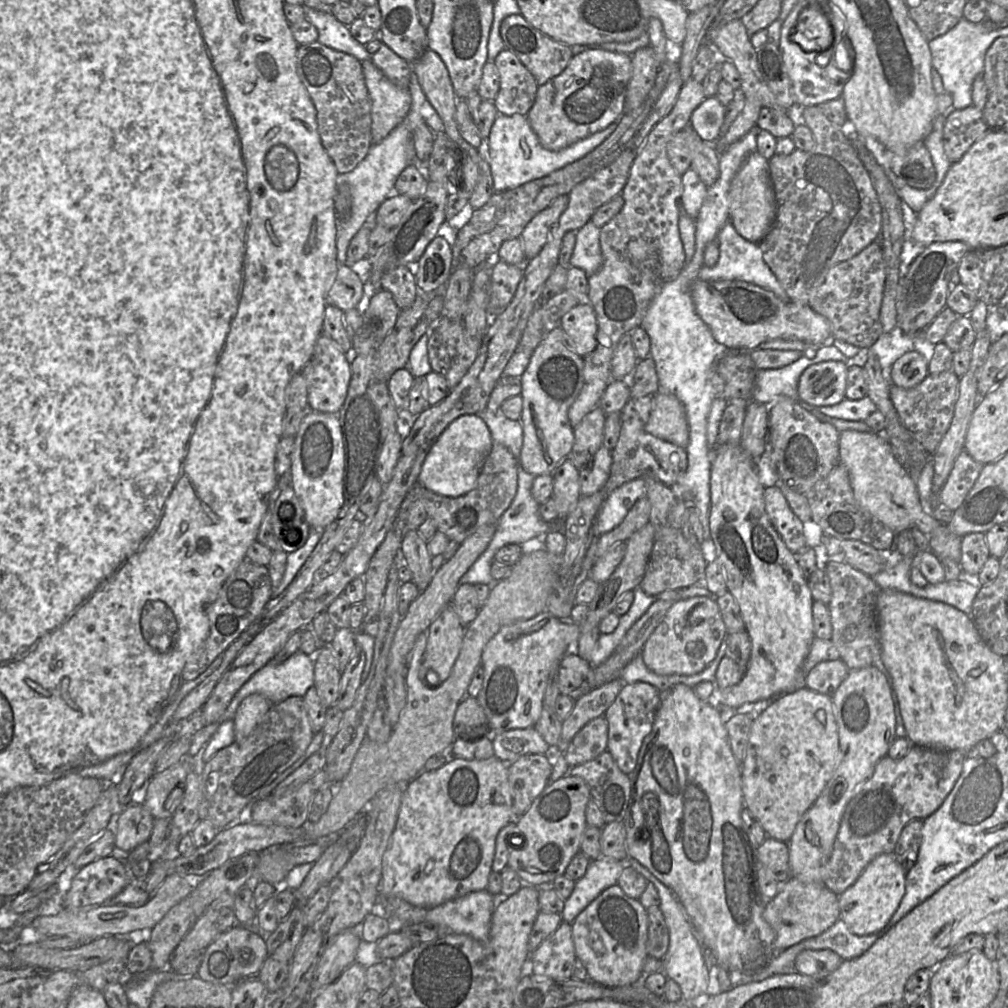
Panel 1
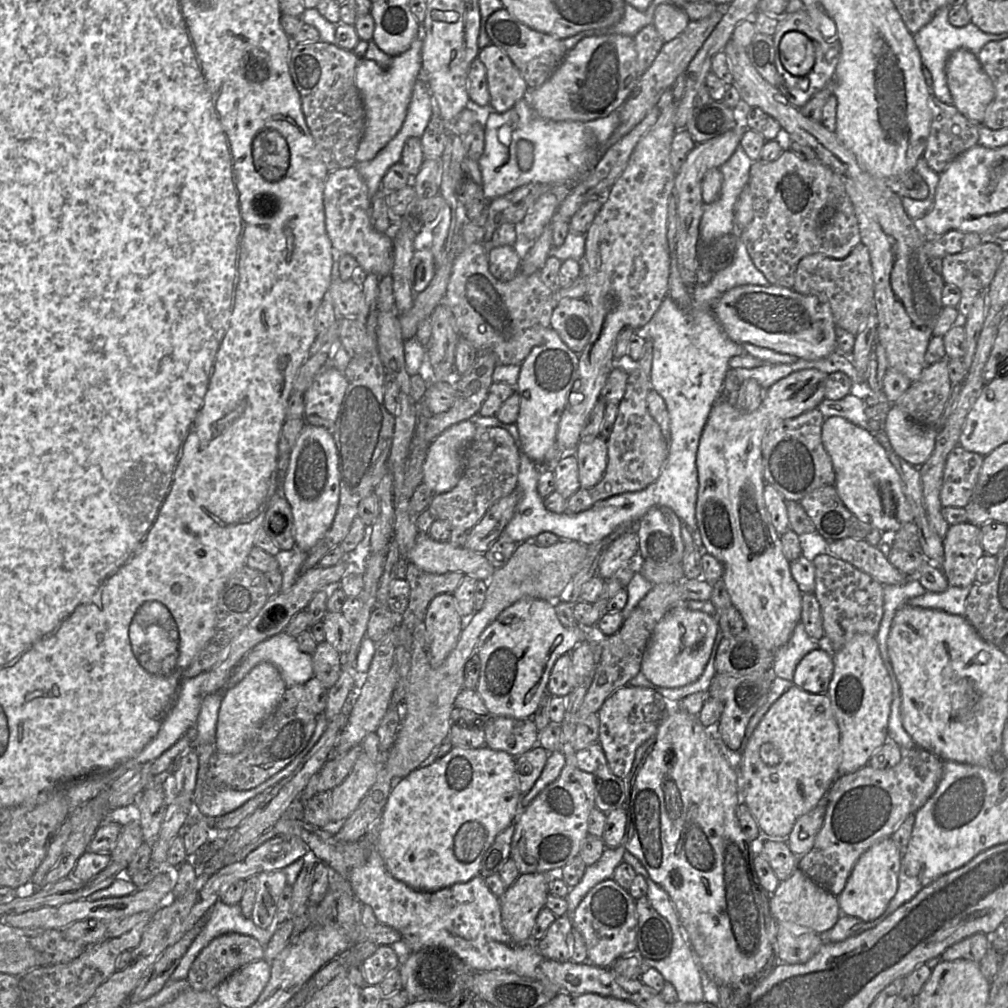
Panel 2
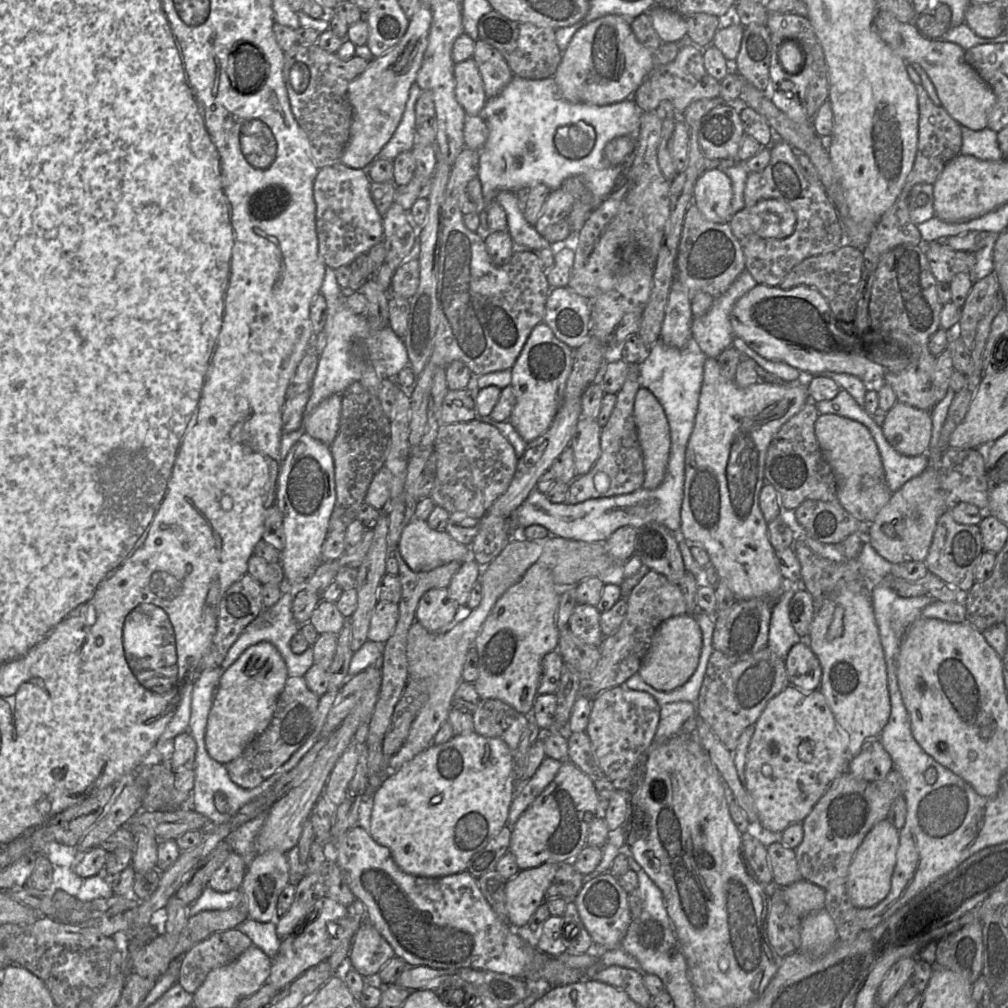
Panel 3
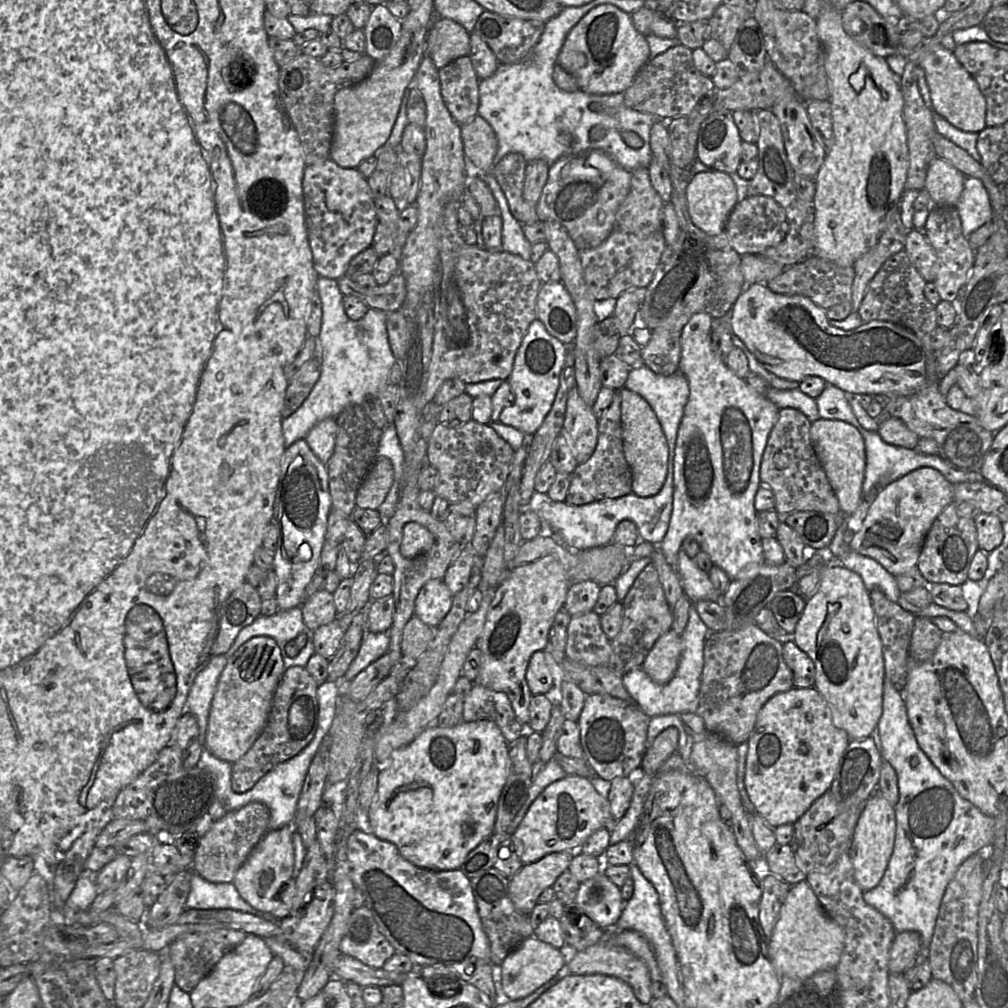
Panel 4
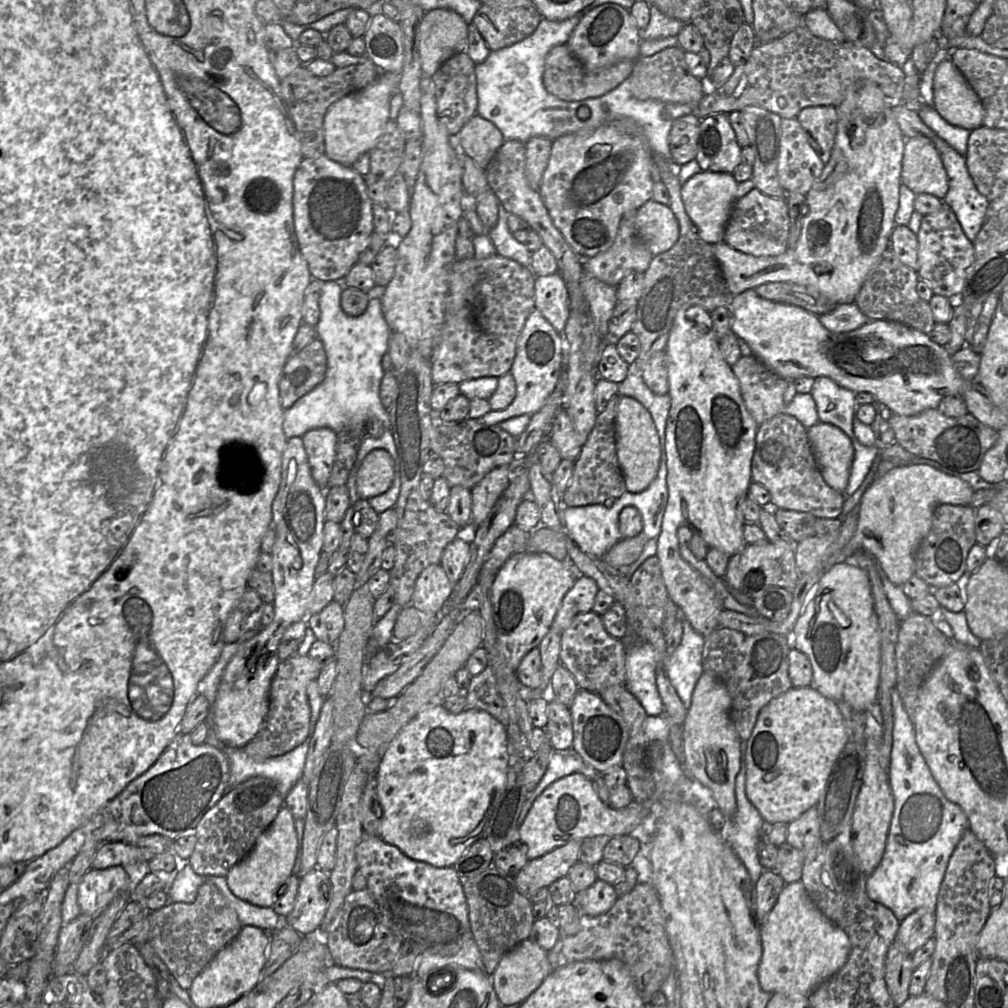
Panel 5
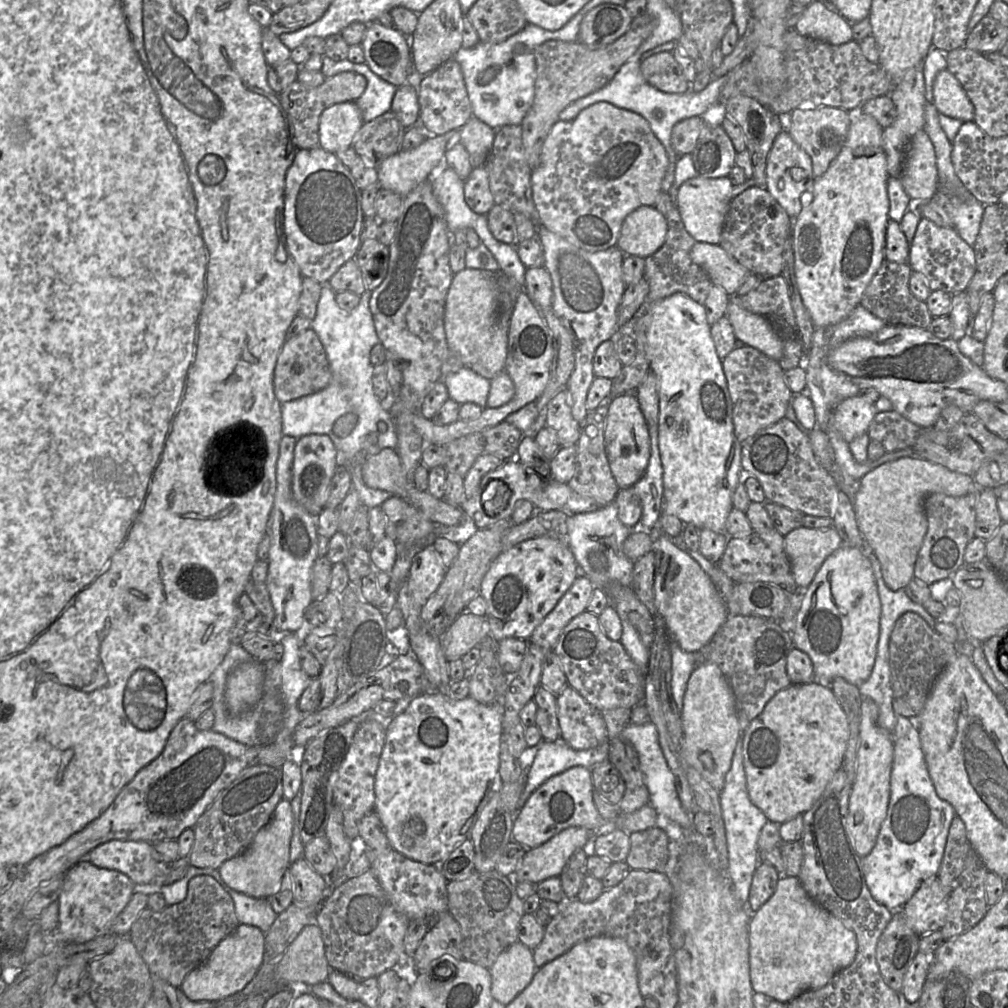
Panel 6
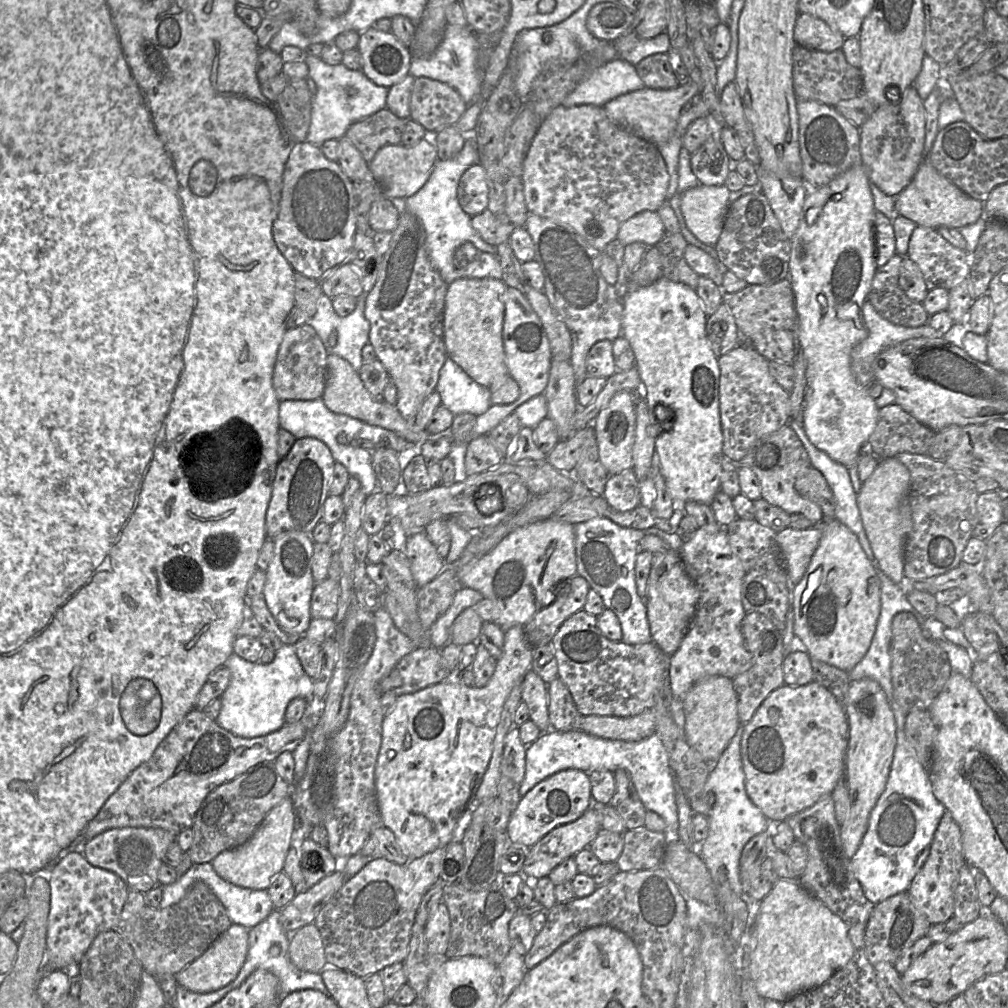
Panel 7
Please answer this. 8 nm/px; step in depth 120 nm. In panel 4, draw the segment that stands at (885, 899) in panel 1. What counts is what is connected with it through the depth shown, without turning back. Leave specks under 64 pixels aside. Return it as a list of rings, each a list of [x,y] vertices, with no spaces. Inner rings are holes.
[[[878,792],[863,804],[850,846],[854,877],[862,891],[875,888],[881,881],[893,852],[896,830],[894,807]]]

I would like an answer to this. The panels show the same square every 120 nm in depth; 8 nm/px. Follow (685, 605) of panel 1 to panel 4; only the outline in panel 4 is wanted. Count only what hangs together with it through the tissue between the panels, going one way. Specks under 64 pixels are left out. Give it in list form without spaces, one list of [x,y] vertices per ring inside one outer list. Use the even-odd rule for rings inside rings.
[[[670,629],[656,640],[642,669],[657,684],[667,684],[676,673],[681,651],[680,635]]]

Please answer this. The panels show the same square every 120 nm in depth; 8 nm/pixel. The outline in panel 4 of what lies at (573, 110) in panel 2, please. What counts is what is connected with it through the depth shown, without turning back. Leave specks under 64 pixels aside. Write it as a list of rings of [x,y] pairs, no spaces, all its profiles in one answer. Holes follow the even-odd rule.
[[[602,4],[591,9],[569,31],[557,64],[576,79],[581,91],[601,95],[624,93],[650,58],[646,38],[635,29],[631,15]]]

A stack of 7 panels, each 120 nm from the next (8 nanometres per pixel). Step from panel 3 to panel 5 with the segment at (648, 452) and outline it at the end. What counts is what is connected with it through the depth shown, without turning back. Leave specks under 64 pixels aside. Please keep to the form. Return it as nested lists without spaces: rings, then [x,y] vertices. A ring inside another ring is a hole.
[[[620,396],[615,416],[616,453],[628,492],[644,491],[656,478],[660,463],[660,441],[649,411],[636,399]]]

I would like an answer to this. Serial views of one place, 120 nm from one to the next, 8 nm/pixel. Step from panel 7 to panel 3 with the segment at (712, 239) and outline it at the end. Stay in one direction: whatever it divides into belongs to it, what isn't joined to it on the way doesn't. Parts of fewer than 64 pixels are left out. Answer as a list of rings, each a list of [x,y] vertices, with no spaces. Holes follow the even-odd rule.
[[[723,169],[705,170],[696,180],[692,203],[713,223],[729,223],[732,183]]]

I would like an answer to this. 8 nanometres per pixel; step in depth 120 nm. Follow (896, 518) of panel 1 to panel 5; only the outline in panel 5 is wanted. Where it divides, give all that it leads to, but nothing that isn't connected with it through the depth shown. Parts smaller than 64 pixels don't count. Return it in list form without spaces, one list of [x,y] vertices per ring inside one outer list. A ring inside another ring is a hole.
[[[822,422],[808,428],[807,435],[823,479],[844,494],[854,458],[850,438],[840,428]]]

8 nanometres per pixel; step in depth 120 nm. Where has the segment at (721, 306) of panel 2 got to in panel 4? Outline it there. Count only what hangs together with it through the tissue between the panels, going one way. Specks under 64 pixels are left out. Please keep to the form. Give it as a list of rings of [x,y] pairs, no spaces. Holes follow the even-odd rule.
[[[765,283],[746,286],[730,310],[730,327],[762,367],[786,380],[800,383],[808,376],[818,376],[844,392],[888,397],[913,395],[928,384],[922,342],[906,327],[890,321],[870,321],[853,330],[842,330],[832,326],[823,309],[809,298],[774,293]]]

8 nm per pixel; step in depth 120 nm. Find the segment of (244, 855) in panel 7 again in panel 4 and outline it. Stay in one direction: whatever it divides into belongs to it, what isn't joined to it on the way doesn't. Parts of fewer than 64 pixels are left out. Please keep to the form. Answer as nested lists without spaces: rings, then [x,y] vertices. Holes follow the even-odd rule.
[[[293,825],[267,831],[238,869],[232,881],[242,899],[262,913],[270,913],[278,906],[278,894],[292,878],[294,866]]]

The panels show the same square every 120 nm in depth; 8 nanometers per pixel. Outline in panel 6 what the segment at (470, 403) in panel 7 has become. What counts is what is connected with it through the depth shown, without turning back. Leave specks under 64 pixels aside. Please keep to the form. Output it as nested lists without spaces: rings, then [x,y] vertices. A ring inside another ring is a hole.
[[[467,367],[445,376],[442,380],[447,387],[449,398],[462,405],[475,403],[487,408],[491,381]]]

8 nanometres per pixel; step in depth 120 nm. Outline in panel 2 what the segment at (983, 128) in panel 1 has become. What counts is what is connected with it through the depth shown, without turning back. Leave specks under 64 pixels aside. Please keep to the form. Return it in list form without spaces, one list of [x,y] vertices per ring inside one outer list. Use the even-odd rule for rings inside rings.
[[[933,94],[929,98],[932,113],[929,136],[922,157],[936,173],[941,173],[960,154],[978,143],[980,125],[961,114],[953,104],[939,101]]]

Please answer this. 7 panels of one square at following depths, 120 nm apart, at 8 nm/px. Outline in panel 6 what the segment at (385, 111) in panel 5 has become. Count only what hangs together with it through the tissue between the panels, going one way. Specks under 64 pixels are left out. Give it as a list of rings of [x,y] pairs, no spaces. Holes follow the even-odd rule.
[[[355,101],[336,103],[326,108],[319,120],[319,146],[336,154],[352,147],[355,134],[363,126]]]

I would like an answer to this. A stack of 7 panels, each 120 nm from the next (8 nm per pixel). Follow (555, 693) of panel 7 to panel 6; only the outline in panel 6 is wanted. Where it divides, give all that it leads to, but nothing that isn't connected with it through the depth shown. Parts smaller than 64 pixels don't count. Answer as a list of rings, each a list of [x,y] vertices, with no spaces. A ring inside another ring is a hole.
[[[567,685],[557,695],[557,716],[561,739],[575,750],[587,750],[608,741],[602,713]]]

